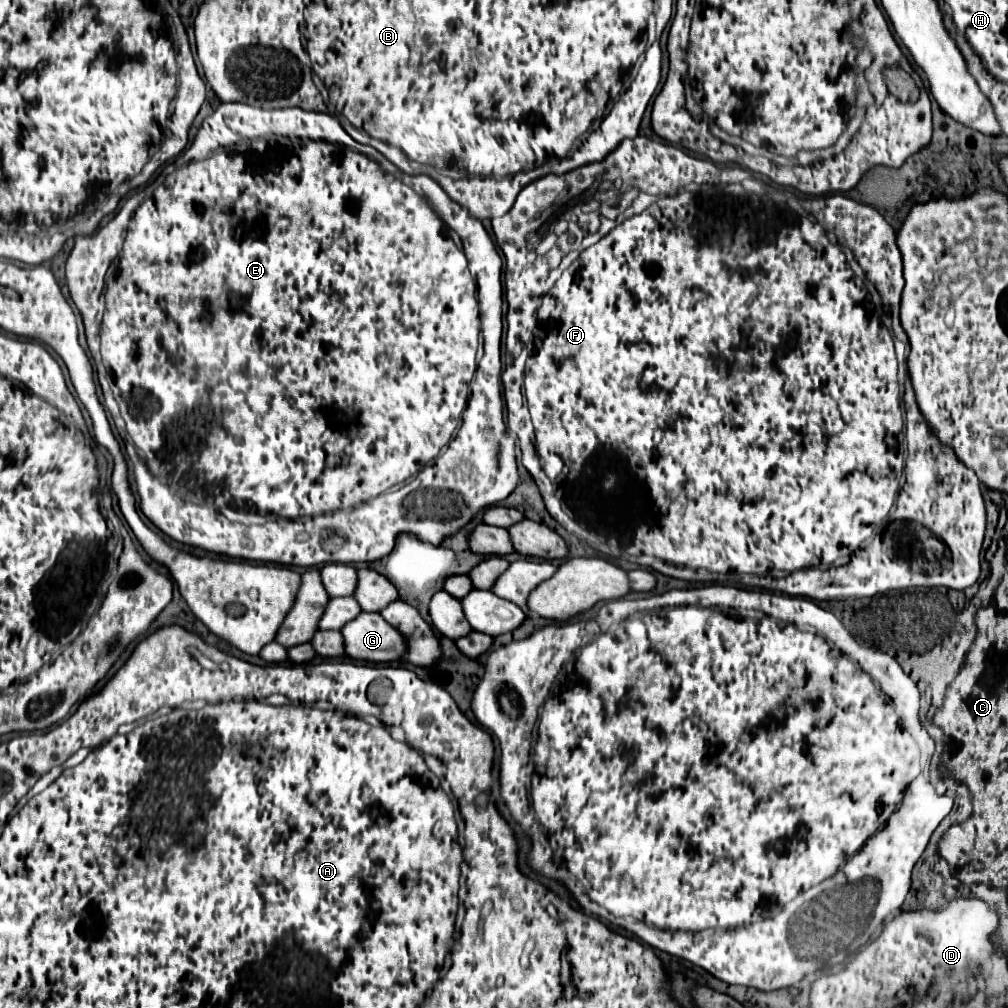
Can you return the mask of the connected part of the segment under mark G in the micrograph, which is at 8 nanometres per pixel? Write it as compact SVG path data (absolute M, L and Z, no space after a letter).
M360 613L340 629L344 637L344 653L352 659L386 663L398 661L404 651L404 639L380 613Z

